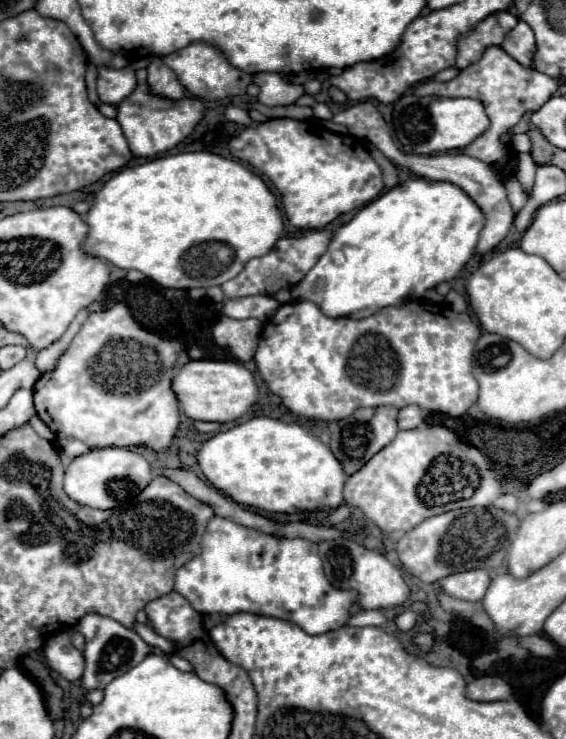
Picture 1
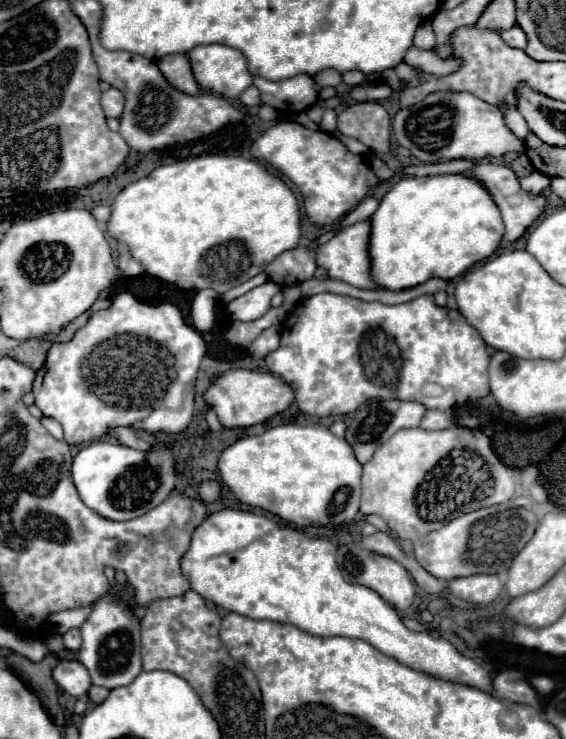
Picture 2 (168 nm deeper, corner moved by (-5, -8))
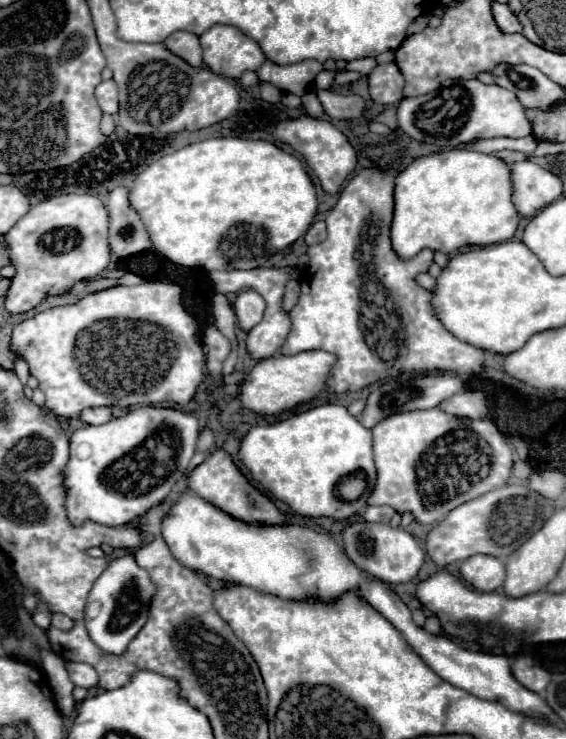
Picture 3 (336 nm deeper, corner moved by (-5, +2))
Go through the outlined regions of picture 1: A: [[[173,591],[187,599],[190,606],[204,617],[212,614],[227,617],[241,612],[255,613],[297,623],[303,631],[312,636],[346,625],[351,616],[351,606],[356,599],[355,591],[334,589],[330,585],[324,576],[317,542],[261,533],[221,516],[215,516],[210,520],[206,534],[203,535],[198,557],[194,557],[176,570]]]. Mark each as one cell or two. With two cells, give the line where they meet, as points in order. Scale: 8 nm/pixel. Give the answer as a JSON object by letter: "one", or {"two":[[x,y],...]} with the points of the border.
{"A":"one"}

